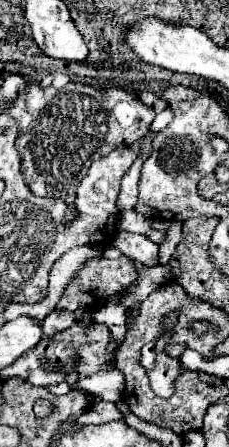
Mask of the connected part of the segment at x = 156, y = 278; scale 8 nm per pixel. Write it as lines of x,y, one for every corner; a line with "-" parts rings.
135,261
137,268
139,286
134,294
127,294
120,298
118,304
131,308
135,303
143,302
154,290
167,280
173,280
171,266
158,264
154,267
147,267
139,261

